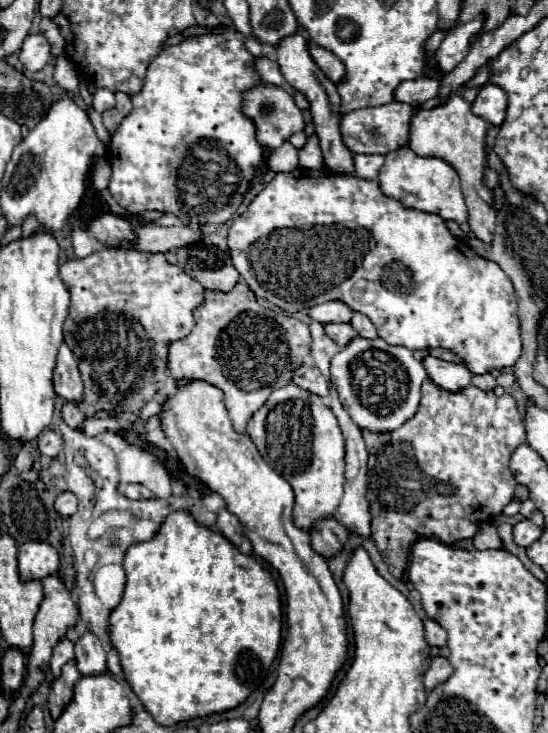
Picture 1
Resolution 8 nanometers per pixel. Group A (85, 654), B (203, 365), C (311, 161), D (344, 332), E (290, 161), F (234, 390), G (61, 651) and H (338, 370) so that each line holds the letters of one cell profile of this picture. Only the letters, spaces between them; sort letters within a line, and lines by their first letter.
A
B F
C
D
E
G
H

